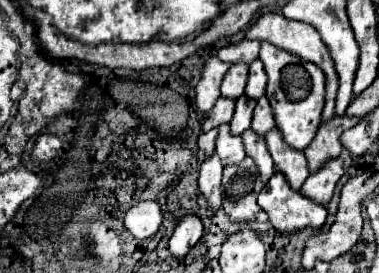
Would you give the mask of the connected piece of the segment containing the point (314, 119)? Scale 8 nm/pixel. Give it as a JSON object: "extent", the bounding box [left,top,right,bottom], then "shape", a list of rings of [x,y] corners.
{"extent":[259,42,325,150],"shape":[[[269,42],[261,44],[259,60],[263,62],[265,72],[269,76],[267,98],[273,108],[275,124],[277,124],[283,140],[295,150],[305,150],[311,144],[311,140],[315,138],[315,132],[321,124],[321,110],[325,104],[325,76],[323,76],[323,72],[315,64],[301,60],[299,56],[289,54],[285,50],[279,50]]]}

